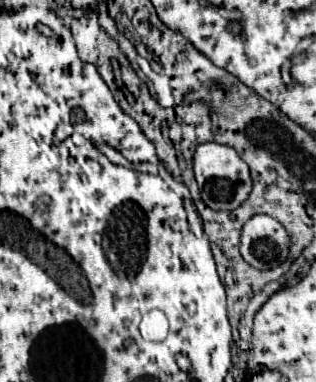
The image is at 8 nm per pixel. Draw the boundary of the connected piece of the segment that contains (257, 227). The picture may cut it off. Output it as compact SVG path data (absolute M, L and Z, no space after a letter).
M269 215L251 217L243 225L241 255L255 269L275 269L289 255L285 227Z

